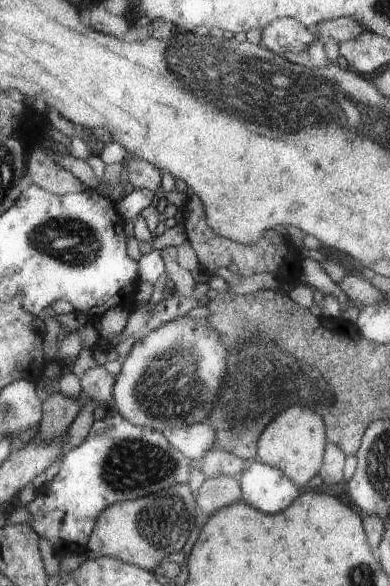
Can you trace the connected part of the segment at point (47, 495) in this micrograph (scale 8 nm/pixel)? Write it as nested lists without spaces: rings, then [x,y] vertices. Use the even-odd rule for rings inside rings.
[[[111,407],[101,421],[91,425],[87,441],[63,457],[57,475],[37,493],[35,501],[25,505],[31,513],[29,525],[55,547],[57,555],[75,553],[85,557],[89,535],[101,511],[115,503],[135,501],[141,495],[187,483],[193,469],[201,473],[199,463],[177,451],[163,433],[137,427]]]

